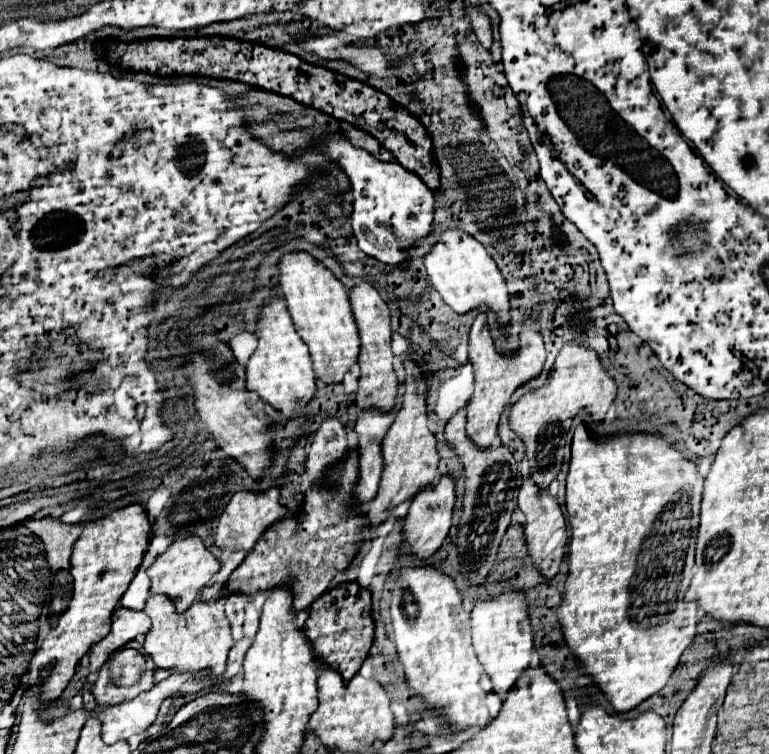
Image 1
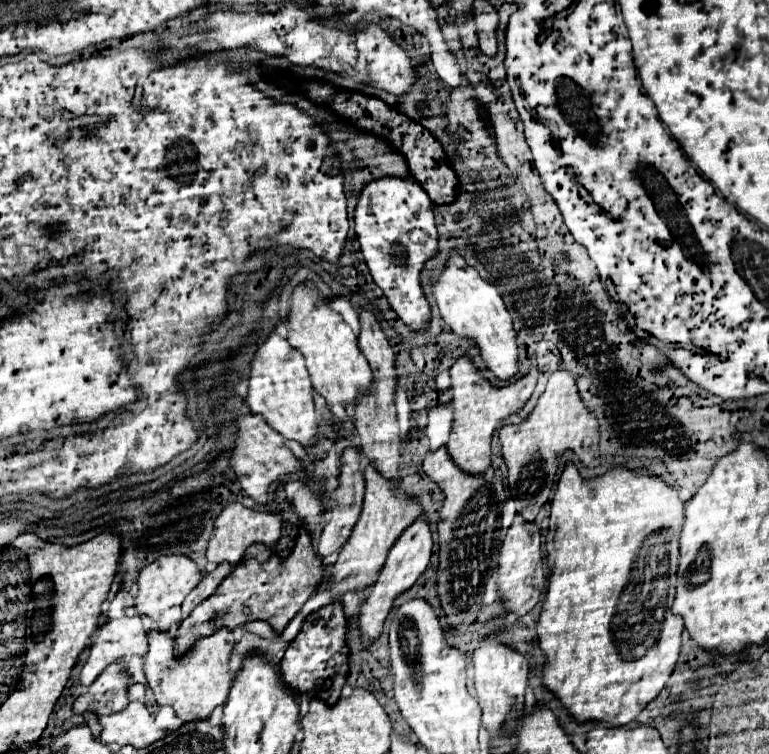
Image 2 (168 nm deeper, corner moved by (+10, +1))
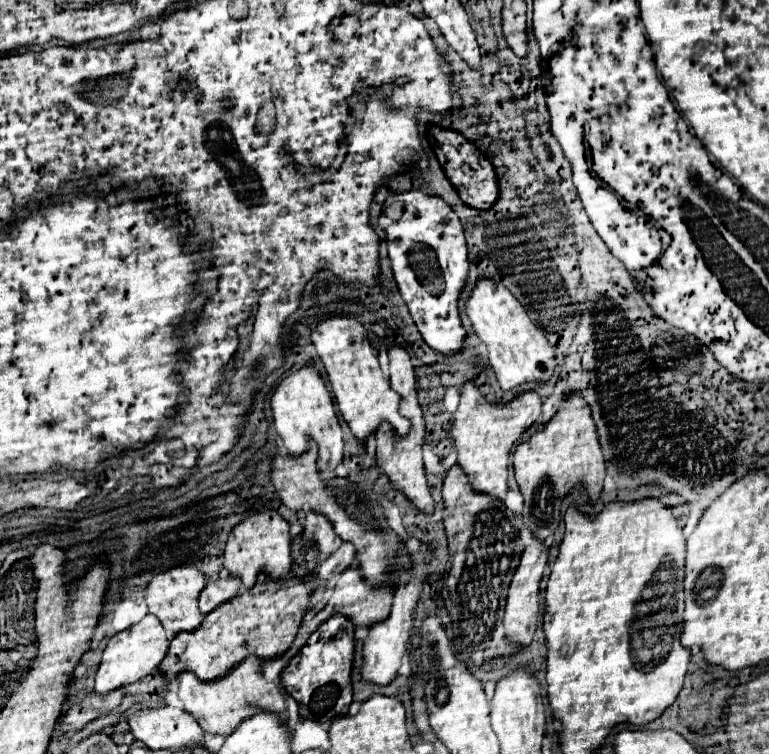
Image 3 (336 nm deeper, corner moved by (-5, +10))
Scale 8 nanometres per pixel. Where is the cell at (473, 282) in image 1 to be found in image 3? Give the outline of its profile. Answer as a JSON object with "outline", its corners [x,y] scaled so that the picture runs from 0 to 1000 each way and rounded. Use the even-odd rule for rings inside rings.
{"outline":[[[622,370],[611,394],[606,397],[606,418],[614,426],[619,444],[632,458],[637,484],[655,519],[663,519],[681,505],[715,503],[723,487],[720,466],[713,458],[707,442],[689,426],[684,410],[653,375],[640,370]]]}

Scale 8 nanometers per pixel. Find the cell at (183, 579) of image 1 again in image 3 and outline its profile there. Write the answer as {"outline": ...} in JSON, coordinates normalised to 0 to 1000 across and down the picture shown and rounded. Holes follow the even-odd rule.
{"outline":[[[239,747],[224,755],[216,755],[211,760],[200,760],[198,771],[190,779],[190,800],[192,800],[192,813],[203,816],[213,834],[234,840],[234,837],[250,837],[260,829],[265,816],[257,808],[257,789],[268,779],[268,763],[252,749],[252,747]]]}

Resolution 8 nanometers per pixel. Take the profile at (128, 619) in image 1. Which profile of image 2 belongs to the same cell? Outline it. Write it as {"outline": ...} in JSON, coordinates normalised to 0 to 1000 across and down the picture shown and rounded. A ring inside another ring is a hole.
{"outline":[[[181,817],[160,820],[160,836],[152,836],[152,828],[134,830],[131,838],[121,846],[118,867],[105,886],[105,907],[118,910],[126,897],[147,878],[157,878],[157,889],[168,889],[170,870],[191,867],[191,841],[186,836],[186,825]],[[160,838],[160,844],[157,844]]]}

